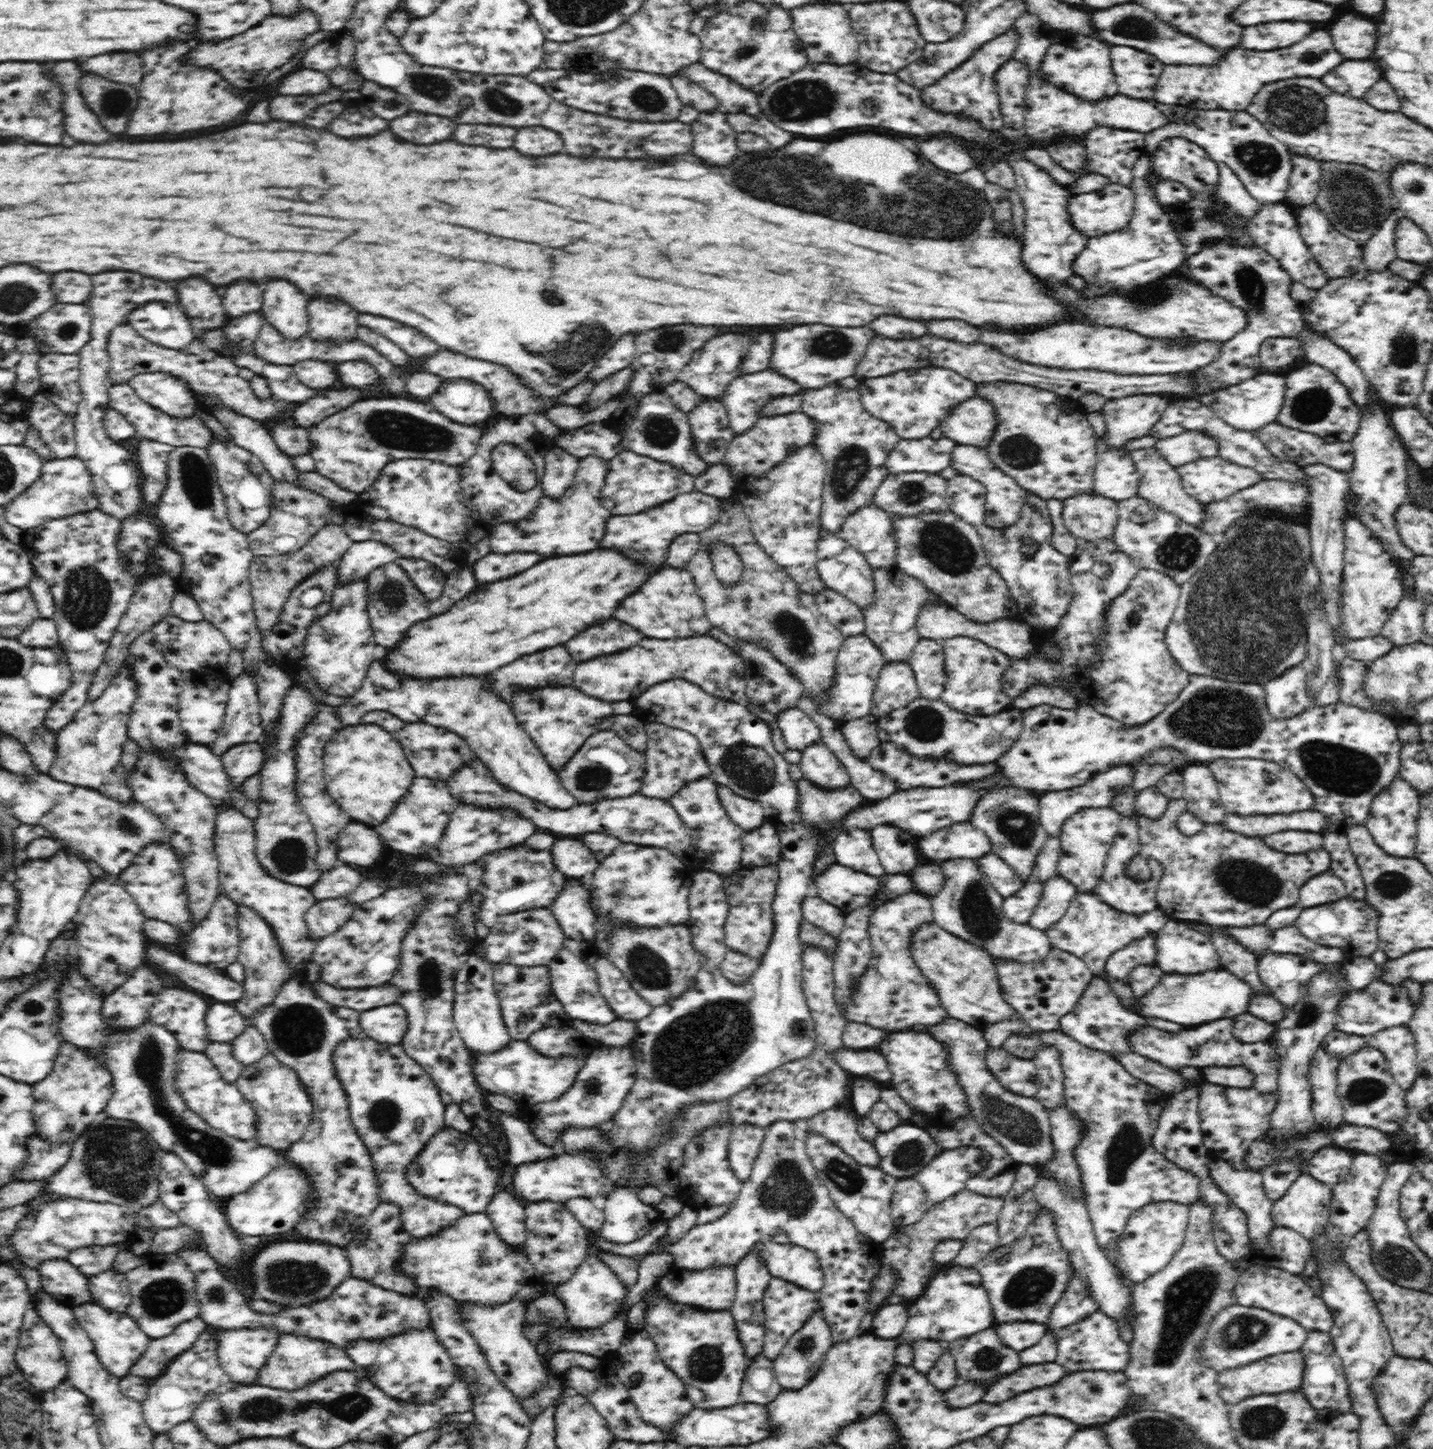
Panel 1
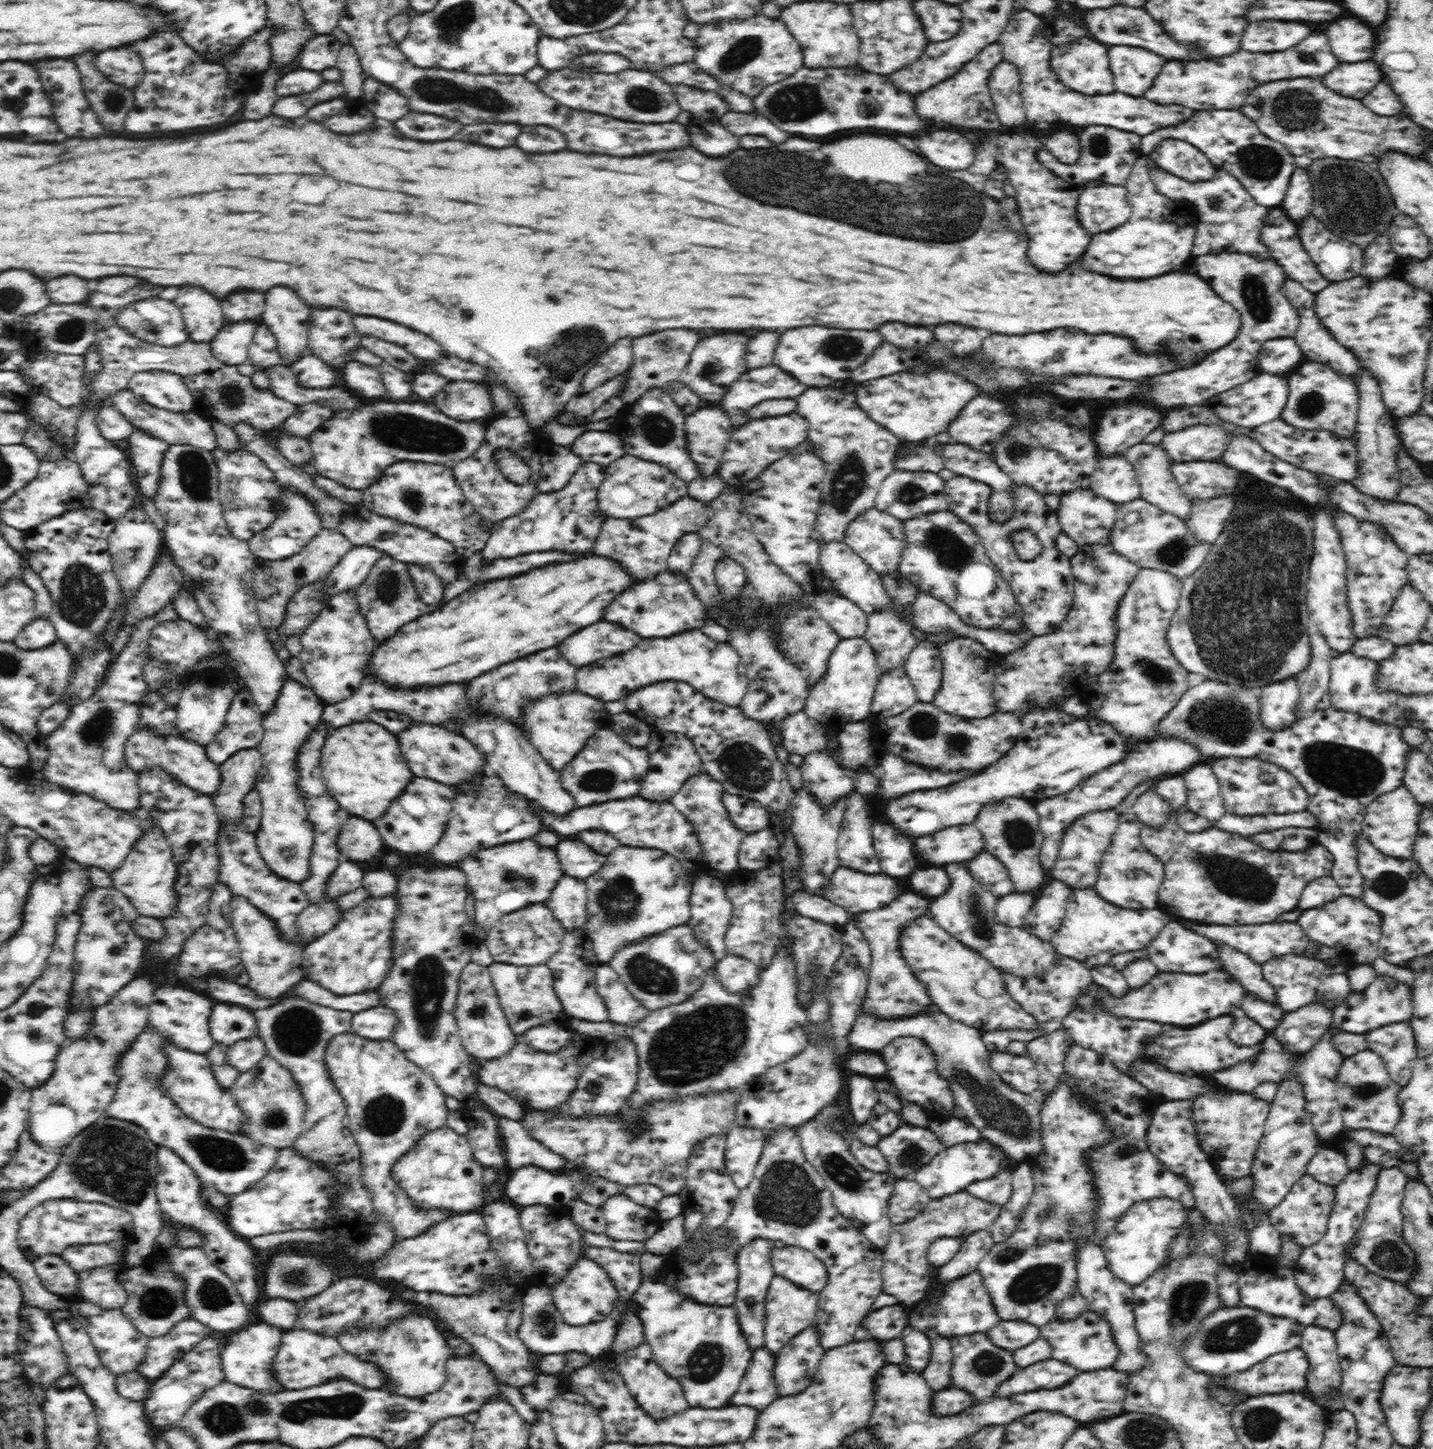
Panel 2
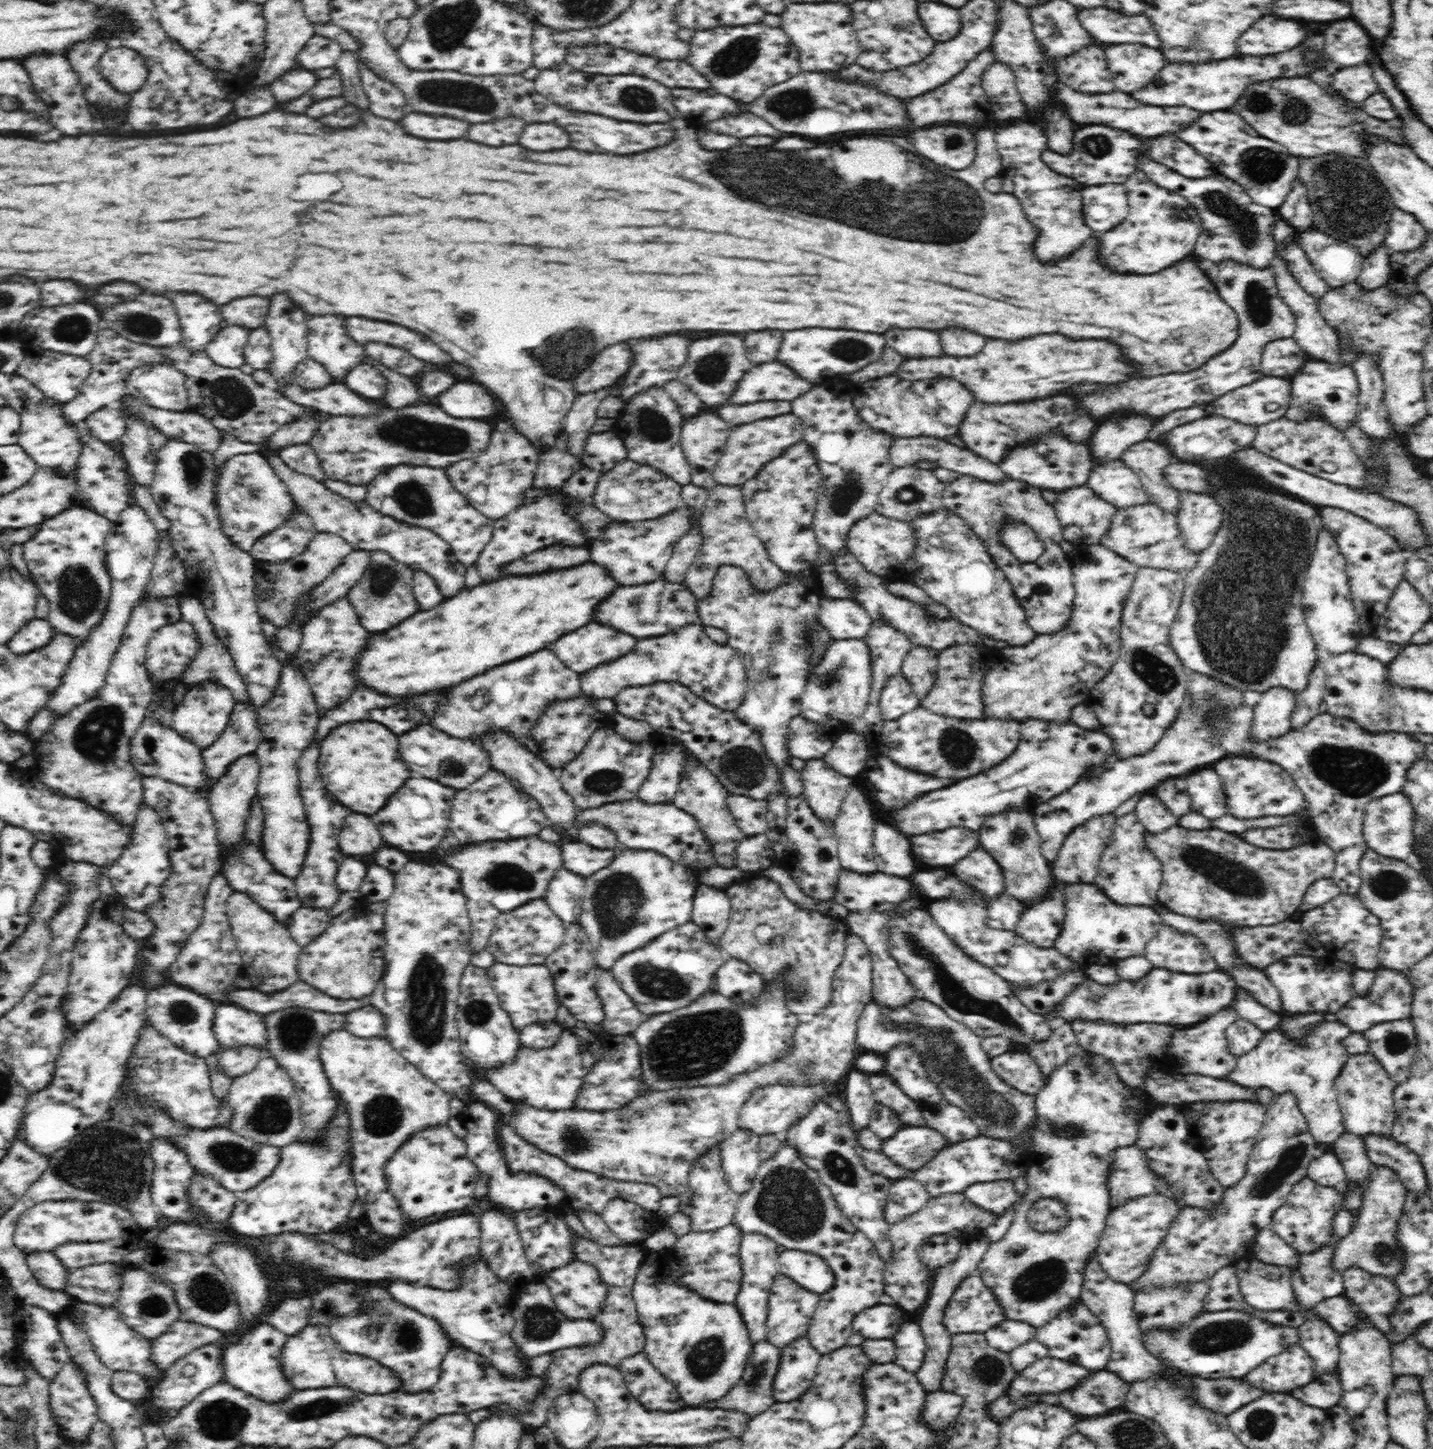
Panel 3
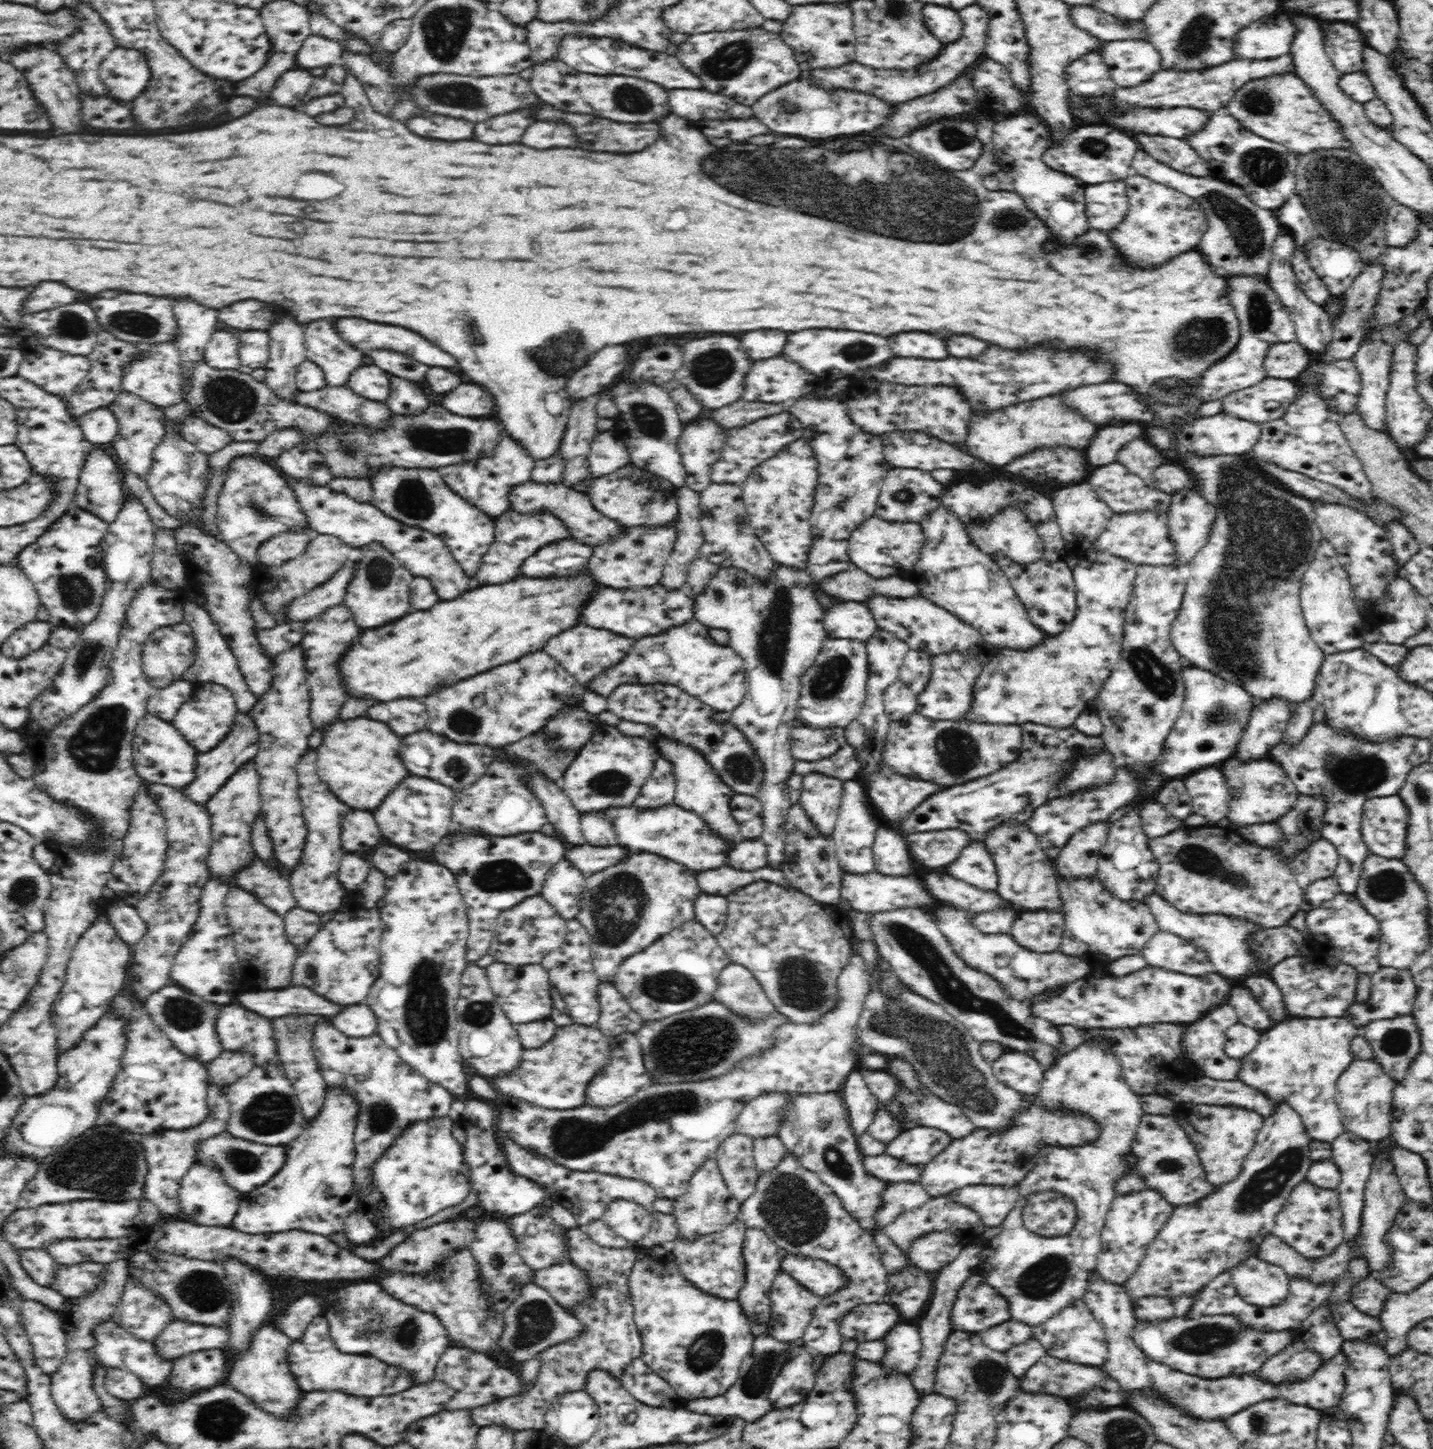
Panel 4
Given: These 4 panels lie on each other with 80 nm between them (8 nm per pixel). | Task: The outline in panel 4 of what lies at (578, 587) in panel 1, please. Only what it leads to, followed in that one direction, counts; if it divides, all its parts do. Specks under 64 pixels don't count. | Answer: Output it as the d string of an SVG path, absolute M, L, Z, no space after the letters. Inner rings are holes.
M586 572L572 578L520 578L500 586L480 586L476 590L464 592L456 600L440 602L430 610L406 614L404 618L388 626L362 630L358 642L354 642L354 646L348 648L348 654L344 654L338 662L346 692L358 698L374 698L378 702L418 698L428 696L458 680L486 672L504 662L514 662L530 652L540 650L548 642L548 638L572 628L572 624L578 624L584 602L598 588L602 586L594 584L594 580Z

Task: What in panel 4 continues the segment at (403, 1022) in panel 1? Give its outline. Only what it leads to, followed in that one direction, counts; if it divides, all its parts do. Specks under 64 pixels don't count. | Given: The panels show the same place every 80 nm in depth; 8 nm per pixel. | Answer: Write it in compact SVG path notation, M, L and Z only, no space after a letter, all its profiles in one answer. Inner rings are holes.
M365 1004L345 1006L331 1017L331 1024L350 1037L367 1037L376 1034L377 1020Z

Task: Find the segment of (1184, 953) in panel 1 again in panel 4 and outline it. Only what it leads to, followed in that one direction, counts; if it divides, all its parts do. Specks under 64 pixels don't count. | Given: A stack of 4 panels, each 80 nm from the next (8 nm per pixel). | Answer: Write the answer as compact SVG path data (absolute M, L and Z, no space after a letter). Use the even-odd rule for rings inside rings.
M1159 930L1146 942L1141 955L1149 966L1176 970L1178 973L1202 976L1216 973L1207 954L1196 948L1189 940Z

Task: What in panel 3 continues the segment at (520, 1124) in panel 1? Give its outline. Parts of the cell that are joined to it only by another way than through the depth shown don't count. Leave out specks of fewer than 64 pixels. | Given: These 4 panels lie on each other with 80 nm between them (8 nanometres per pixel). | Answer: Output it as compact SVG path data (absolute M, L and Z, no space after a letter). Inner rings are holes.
M504 1124L497 1131L498 1136L500 1136L500 1142L502 1142L502 1152L504 1152L506 1162L508 1162L508 1168L512 1172L532 1172L532 1174L544 1176L546 1180L558 1184L558 1186L564 1189L564 1195L568 1198L568 1200L565 1200L564 1207L569 1211L586 1211L601 1214L606 1209L608 1202L614 1198L622 1198L634 1202L646 1211L657 1211L659 1208L659 1202L663 1197L656 1186L638 1182L620 1182L593 1172L572 1170L560 1158L552 1158L550 1154L544 1154L544 1152L536 1150L532 1144L524 1142L518 1134L514 1134L514 1130L508 1124Z

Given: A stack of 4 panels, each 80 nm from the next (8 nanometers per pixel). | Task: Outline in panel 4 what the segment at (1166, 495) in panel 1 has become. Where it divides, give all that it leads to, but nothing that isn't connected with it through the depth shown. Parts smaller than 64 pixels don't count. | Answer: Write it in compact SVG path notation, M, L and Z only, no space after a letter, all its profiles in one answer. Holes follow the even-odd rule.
M1144 438L1124 443L1118 450L1116 461L1137 474L1149 488L1155 489L1158 488L1158 481L1154 481L1153 470L1164 463L1168 464L1161 452Z

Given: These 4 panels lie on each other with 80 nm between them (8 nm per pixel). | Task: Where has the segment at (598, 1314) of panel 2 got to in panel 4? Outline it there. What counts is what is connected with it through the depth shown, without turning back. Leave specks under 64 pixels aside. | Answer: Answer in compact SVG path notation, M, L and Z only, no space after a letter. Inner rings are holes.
M571 1262L533 1271L531 1283L547 1290L554 1297L554 1301L568 1313L578 1307L580 1302L591 1297L585 1272Z

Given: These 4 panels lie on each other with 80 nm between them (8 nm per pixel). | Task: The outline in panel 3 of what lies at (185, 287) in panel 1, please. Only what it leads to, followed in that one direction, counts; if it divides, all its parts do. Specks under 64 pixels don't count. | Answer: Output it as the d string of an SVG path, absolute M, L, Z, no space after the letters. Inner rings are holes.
M174 294L172 302L174 302L179 316L181 344L192 353L204 352L205 347L214 340L214 335L224 326L222 316L220 316L220 308L214 306L212 302L208 302L206 298L200 298L200 294Z

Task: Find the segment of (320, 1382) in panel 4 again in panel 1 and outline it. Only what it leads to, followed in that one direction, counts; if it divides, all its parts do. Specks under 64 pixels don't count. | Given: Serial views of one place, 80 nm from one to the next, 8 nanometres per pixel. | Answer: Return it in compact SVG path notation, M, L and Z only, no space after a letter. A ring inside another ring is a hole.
M284 1334L272 1354L272 1358L266 1360L266 1364L260 1368L260 1376L258 1380L254 1380L254 1384L262 1386L272 1386L272 1388L282 1388L282 1390L298 1390L304 1388L312 1382L316 1382L318 1378L326 1376L336 1370L358 1370L360 1374L366 1376L366 1370L356 1366L342 1348L336 1348L330 1342L322 1342L322 1340L314 1340L314 1338L304 1338L298 1334Z

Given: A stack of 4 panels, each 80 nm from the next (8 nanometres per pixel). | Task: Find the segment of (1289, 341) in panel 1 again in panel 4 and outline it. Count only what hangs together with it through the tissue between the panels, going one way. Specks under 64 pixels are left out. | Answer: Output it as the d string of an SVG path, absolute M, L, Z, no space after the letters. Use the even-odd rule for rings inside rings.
M1297 341L1277 343L1271 346L1264 358L1264 372L1270 378L1298 380L1302 377L1313 356Z

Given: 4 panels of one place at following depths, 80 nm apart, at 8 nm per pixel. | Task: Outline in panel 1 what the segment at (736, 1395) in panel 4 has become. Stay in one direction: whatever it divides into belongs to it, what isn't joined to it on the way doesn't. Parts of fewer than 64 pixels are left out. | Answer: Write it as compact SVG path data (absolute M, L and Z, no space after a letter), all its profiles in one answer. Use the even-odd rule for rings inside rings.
M763 1354L748 1365L747 1373L743 1378L740 1400L742 1403L767 1405L778 1396L781 1391L779 1382L773 1371L773 1361Z

